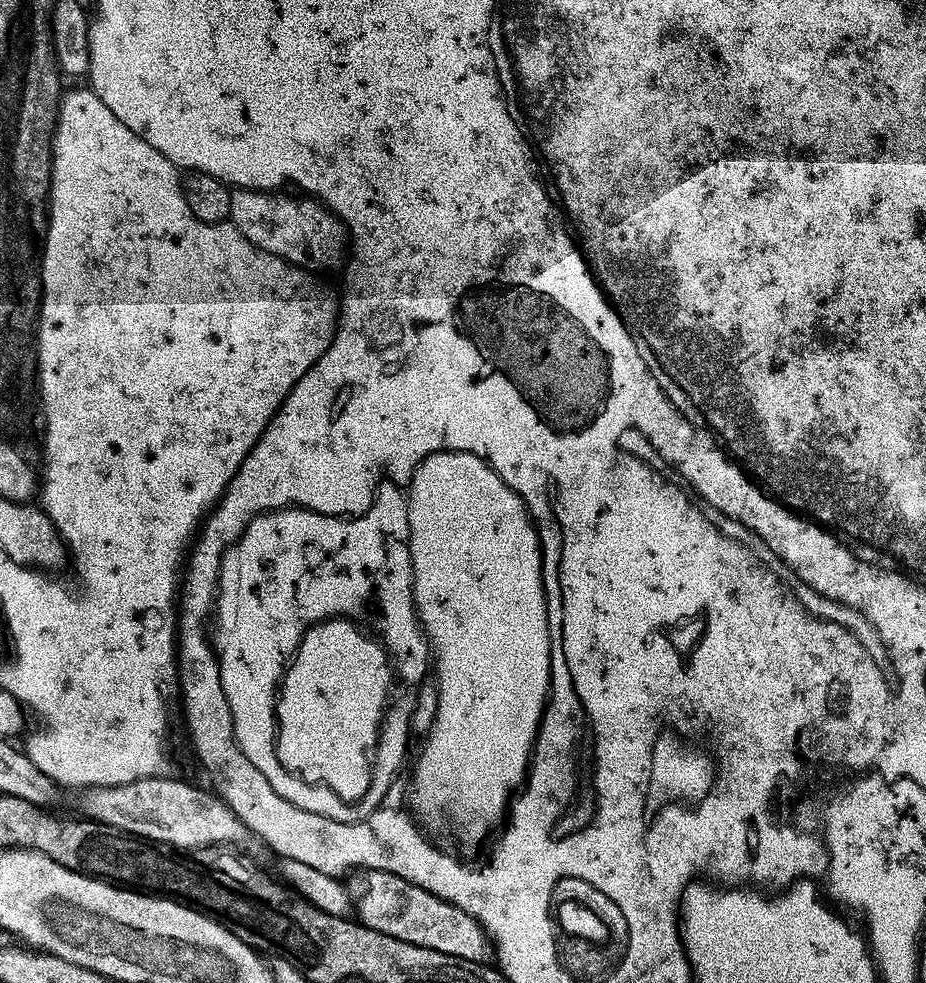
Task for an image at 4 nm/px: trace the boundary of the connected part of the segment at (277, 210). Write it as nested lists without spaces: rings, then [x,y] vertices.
[[[250,188],[233,191],[228,198],[230,223],[251,244],[297,268],[306,268],[316,274],[320,274],[323,268],[339,269],[346,260],[346,229],[336,213],[315,198],[280,194],[276,190]]]

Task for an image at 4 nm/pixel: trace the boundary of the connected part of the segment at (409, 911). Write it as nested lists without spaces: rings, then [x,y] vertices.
[[[372,870],[367,873],[368,881],[365,882],[365,892],[358,900],[359,919],[367,928],[378,930],[387,936],[398,938],[402,942],[410,942],[414,946],[426,946],[430,950],[442,950],[442,954],[458,954],[458,958],[470,958],[471,960],[487,961],[490,956],[490,941],[484,934],[484,929],[473,916],[468,916],[461,908],[456,908],[453,904],[446,903],[441,897],[433,892],[419,888],[417,884],[406,882],[397,876],[385,875],[382,879],[381,873]]]

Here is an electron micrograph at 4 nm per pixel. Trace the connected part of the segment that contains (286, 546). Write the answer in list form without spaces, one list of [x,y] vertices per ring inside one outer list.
[[[385,478],[376,486],[376,491],[367,505],[368,508],[361,516],[353,515],[351,518],[342,516],[327,516],[321,512],[312,512],[309,508],[289,506],[287,508],[273,508],[270,512],[261,512],[254,516],[243,532],[236,537],[225,549],[220,557],[220,574],[218,587],[214,592],[214,618],[216,614],[216,636],[214,632],[214,655],[216,663],[220,666],[220,680],[228,680],[228,692],[232,692],[232,684],[240,684],[244,680],[246,670],[254,670],[260,680],[272,680],[273,670],[278,670],[285,663],[284,640],[299,638],[304,635],[304,629],[319,624],[322,620],[333,618],[347,618],[353,622],[365,622],[364,620],[380,620],[380,628],[384,631],[383,643],[387,651],[397,656],[397,661],[406,661],[406,666],[412,672],[421,672],[426,666],[426,637],[416,618],[415,605],[412,603],[412,570],[411,556],[408,553],[408,524],[407,508],[405,506],[405,493],[396,489],[391,484],[391,479]]]

